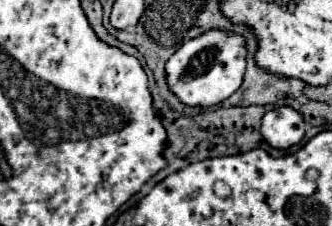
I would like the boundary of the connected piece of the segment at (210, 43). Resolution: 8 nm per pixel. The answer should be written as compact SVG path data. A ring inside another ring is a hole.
M207 31L187 43L183 43L177 53L167 61L167 83L177 97L187 105L201 105L209 107L215 103L221 103L229 95L233 95L245 75L245 63L247 59L247 41L243 35L237 35L233 31Z

